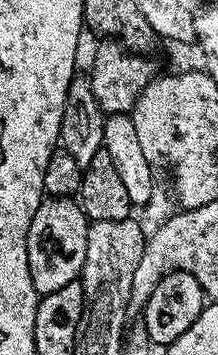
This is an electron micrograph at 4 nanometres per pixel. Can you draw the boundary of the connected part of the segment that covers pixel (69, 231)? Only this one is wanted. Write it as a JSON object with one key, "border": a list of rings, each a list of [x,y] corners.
{"border":[[[44,197],[29,224],[27,237],[29,276],[33,276],[36,294],[42,296],[57,292],[57,288],[65,288],[65,284],[76,281],[82,275],[88,225],[89,219],[84,214],[82,205],[74,197]]]}

